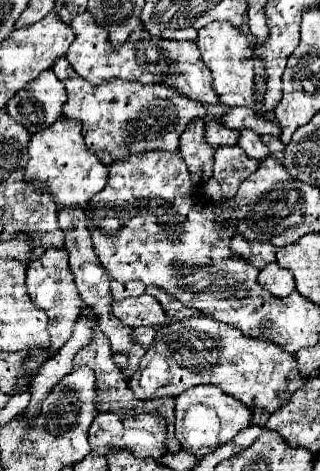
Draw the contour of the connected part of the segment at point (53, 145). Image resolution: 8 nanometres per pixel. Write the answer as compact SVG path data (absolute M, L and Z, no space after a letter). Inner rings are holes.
M59 118L55 126L41 130L31 136L29 144L29 164L25 176L35 184L45 186L45 190L55 198L57 208L63 206L87 206L93 194L101 192L107 184L109 170L99 162L99 158L85 146L81 134L81 122L73 118Z

